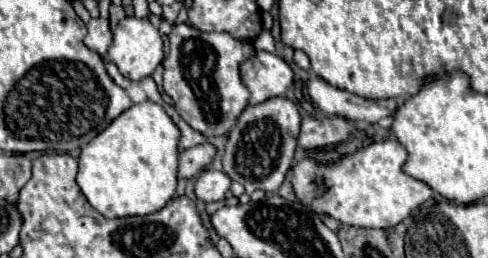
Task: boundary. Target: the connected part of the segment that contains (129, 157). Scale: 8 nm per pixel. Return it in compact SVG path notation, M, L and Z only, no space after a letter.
M150 100L130 106L82 148L76 178L82 194L106 218L158 212L176 192L178 138L180 130L162 106Z

